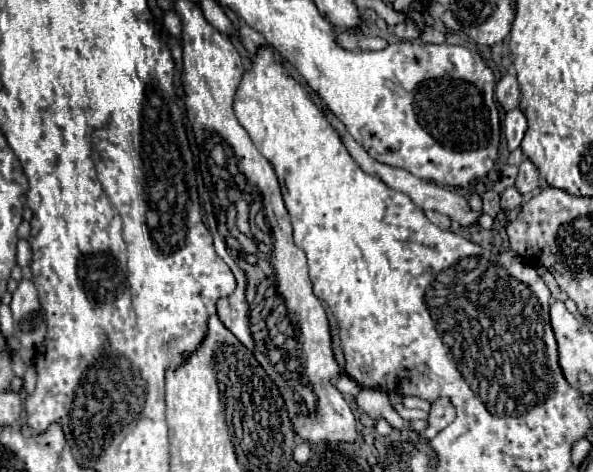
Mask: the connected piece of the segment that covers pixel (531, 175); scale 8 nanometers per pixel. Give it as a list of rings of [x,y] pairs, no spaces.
[[[523,158],[523,162],[519,164],[519,174],[517,174],[515,188],[521,194],[527,194],[527,192],[535,190],[537,186],[539,186],[539,172],[537,172],[535,164],[529,158]]]

